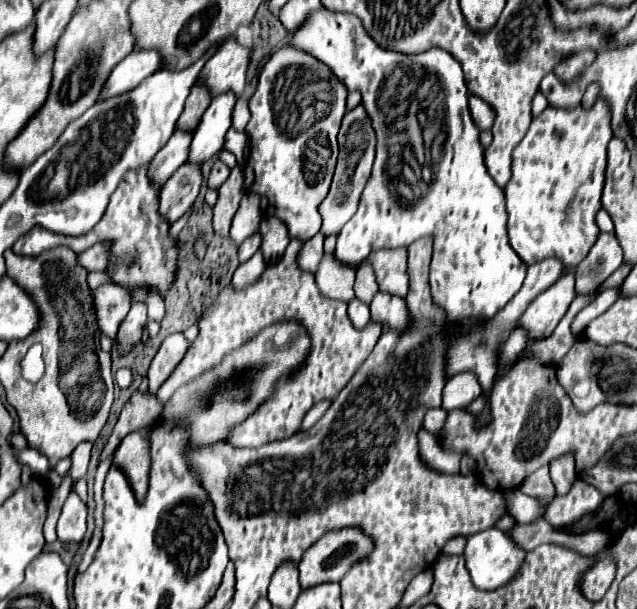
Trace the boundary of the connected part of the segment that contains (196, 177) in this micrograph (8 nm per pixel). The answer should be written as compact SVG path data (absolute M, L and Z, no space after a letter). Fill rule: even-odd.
M182 164L162 186L160 212L166 220L176 222L182 214L190 210L202 186L202 170L200 164Z

